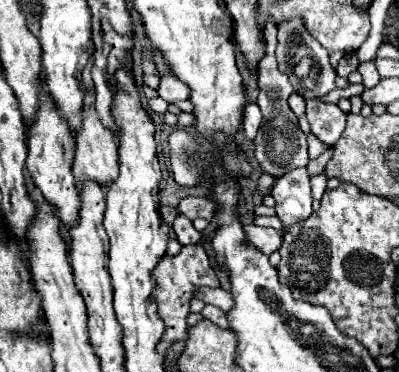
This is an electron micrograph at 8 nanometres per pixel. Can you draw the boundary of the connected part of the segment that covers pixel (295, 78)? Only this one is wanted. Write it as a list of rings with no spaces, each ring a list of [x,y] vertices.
[[[290,20],[280,24],[278,30],[278,48],[276,48],[276,56],[278,56],[278,68],[280,72],[284,72],[292,86],[294,92],[298,92],[300,96],[308,98],[318,98],[328,94],[330,90],[336,88],[334,78],[336,78],[336,70],[330,66],[328,62],[328,52],[324,46],[320,46],[320,42],[316,42],[304,28],[304,24],[300,20]]]

